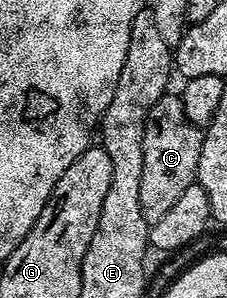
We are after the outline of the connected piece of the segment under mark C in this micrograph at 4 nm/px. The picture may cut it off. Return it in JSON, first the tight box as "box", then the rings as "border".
{"box":[141,92,203,224],"border":[[[168,92],[153,104],[143,122],[143,163],[141,164],[141,216],[150,224],[161,220],[185,188],[196,185],[203,130],[185,116],[182,97]]]}

